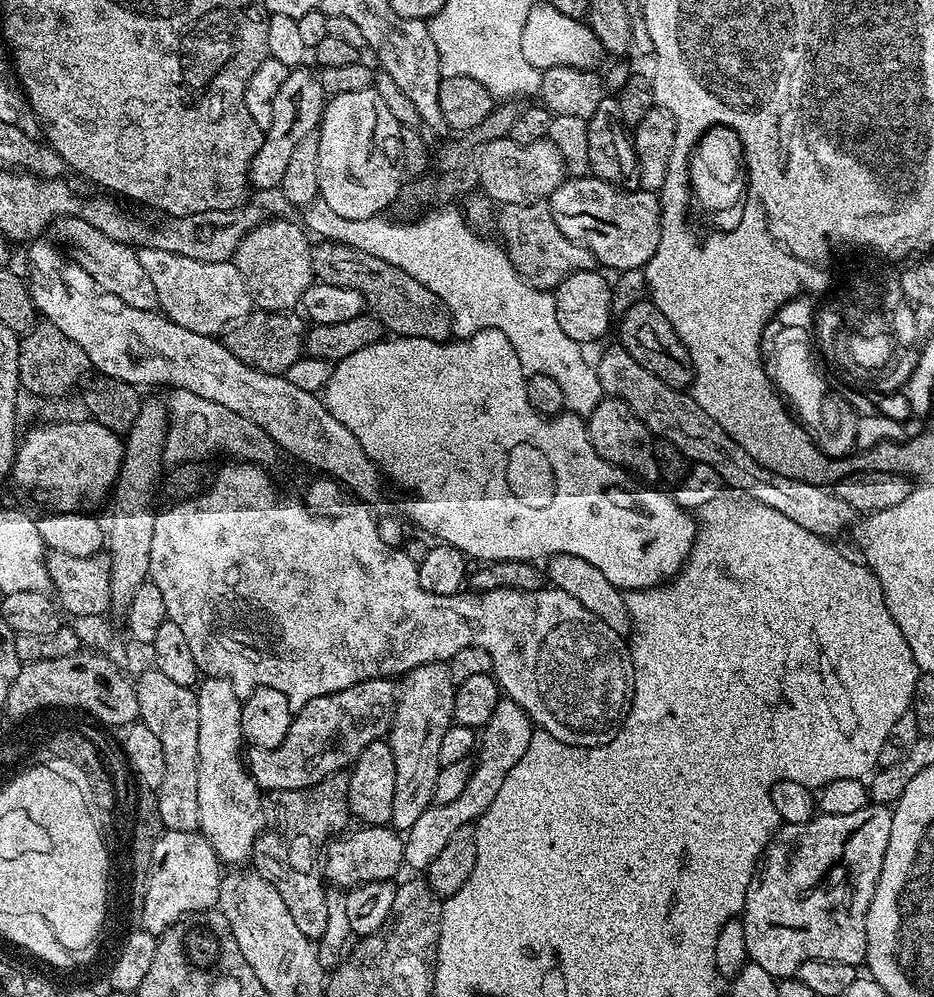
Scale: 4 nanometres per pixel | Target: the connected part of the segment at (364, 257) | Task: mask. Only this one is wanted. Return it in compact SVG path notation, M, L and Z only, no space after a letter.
M320 240L312 244L312 275L317 281L330 283L333 286L349 287L360 291L367 311L375 316L393 337L409 336L410 338L426 338L427 340L447 341L453 335L452 315L447 306L418 278L410 278L406 270L398 266L390 266L390 262L382 262L382 258L374 258L374 254L366 254L357 248L351 248L337 240Z

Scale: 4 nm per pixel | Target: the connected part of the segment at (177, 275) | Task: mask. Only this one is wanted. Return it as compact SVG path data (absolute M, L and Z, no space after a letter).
M147 246L139 249L138 262L142 262L142 270L146 270L150 282L154 282L159 311L178 322L178 326L194 330L194 334L219 337L253 311L252 295L246 290L246 282L235 263L198 262L177 252Z

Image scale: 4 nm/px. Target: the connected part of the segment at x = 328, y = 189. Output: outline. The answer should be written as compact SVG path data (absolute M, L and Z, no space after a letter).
M372 88L338 94L325 103L318 129L318 196L334 214L370 218L387 213L387 208L398 200L402 192L401 131L402 125Z

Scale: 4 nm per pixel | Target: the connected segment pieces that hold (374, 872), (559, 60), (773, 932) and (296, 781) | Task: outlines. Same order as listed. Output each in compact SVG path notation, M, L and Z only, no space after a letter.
M360 826L357 829L357 832L349 831L333 839L322 860L325 877L344 890L375 880L392 880L395 872L405 867L404 836L397 829L391 826Z
M547 2L533 3L526 26L522 26L522 58L530 66L541 70L550 66L595 69L596 63L605 56L604 48L583 19L562 14L562 10L554 10Z
M871 802L864 809L855 811L854 814L838 814L837 816L816 814L811 820L801 824L784 824L772 837L768 849L764 851L762 863L759 865L756 875L752 877L746 894L742 919L749 961L762 966L762 970L766 970L766 974L777 978L795 977L802 962L811 960L833 960L857 966L863 965L866 961L866 914L870 910L870 898L874 898L874 886L878 882L878 874L882 870L882 858L886 858L886 842L890 842L891 825L892 808Z
M391 679L367 680L354 686L346 686L346 690L338 690L326 694L322 698L314 698L306 702L304 708L293 715L290 730L286 730L286 738L273 748L249 747L246 752L246 767L252 780L265 793L301 792L303 788L314 786L335 772L351 769L356 763L358 754L370 746L370 742L383 740L392 729L392 716L396 713L396 697L398 688Z

